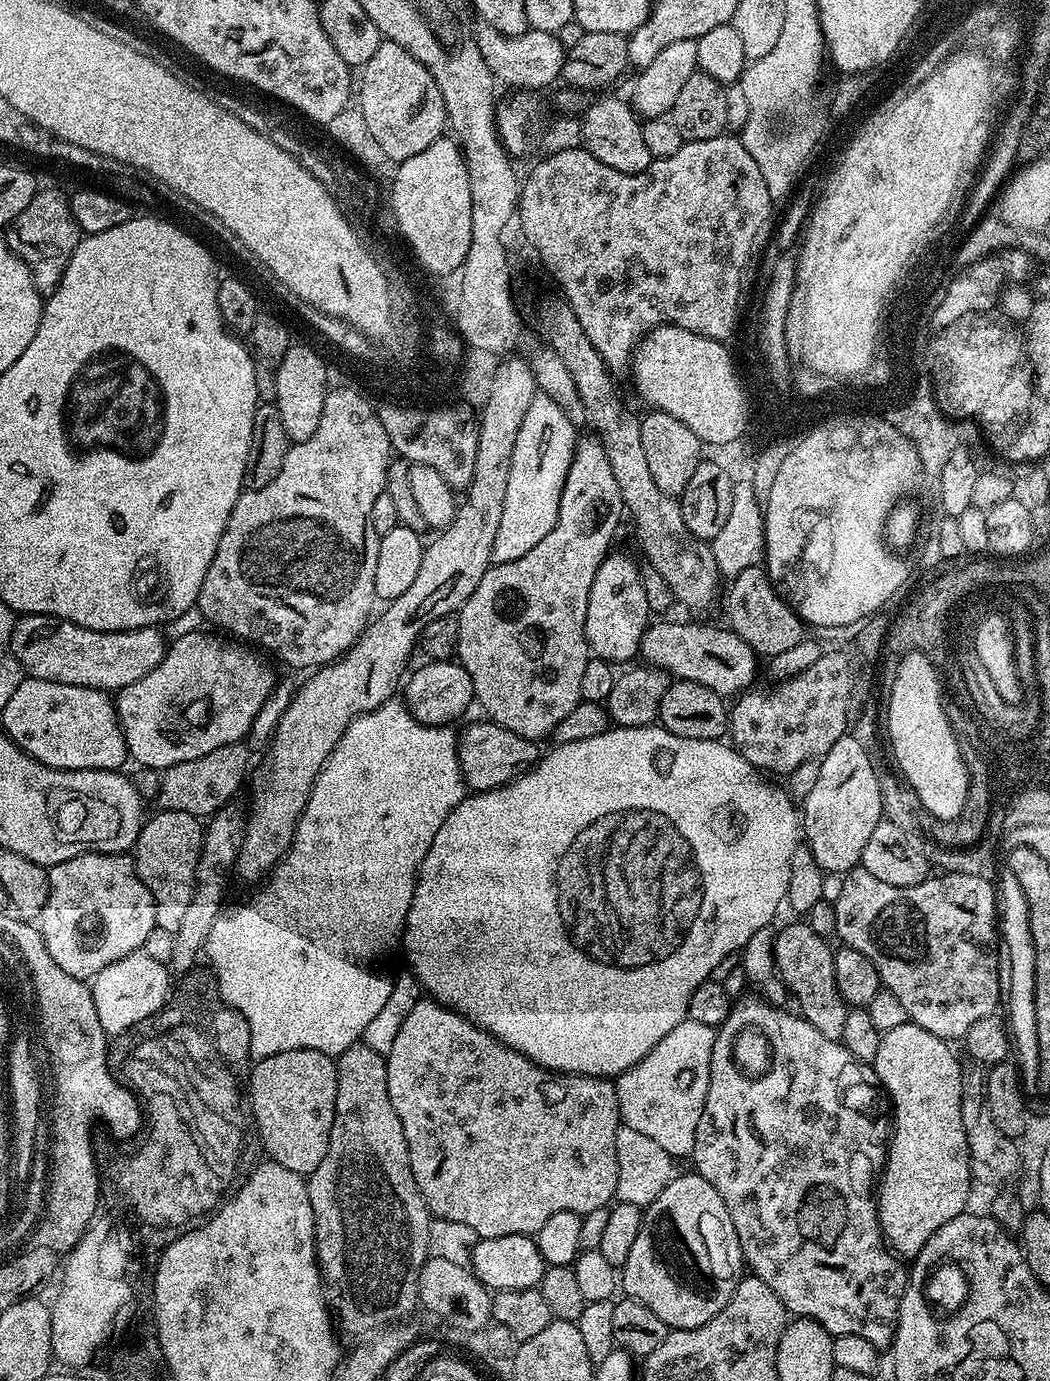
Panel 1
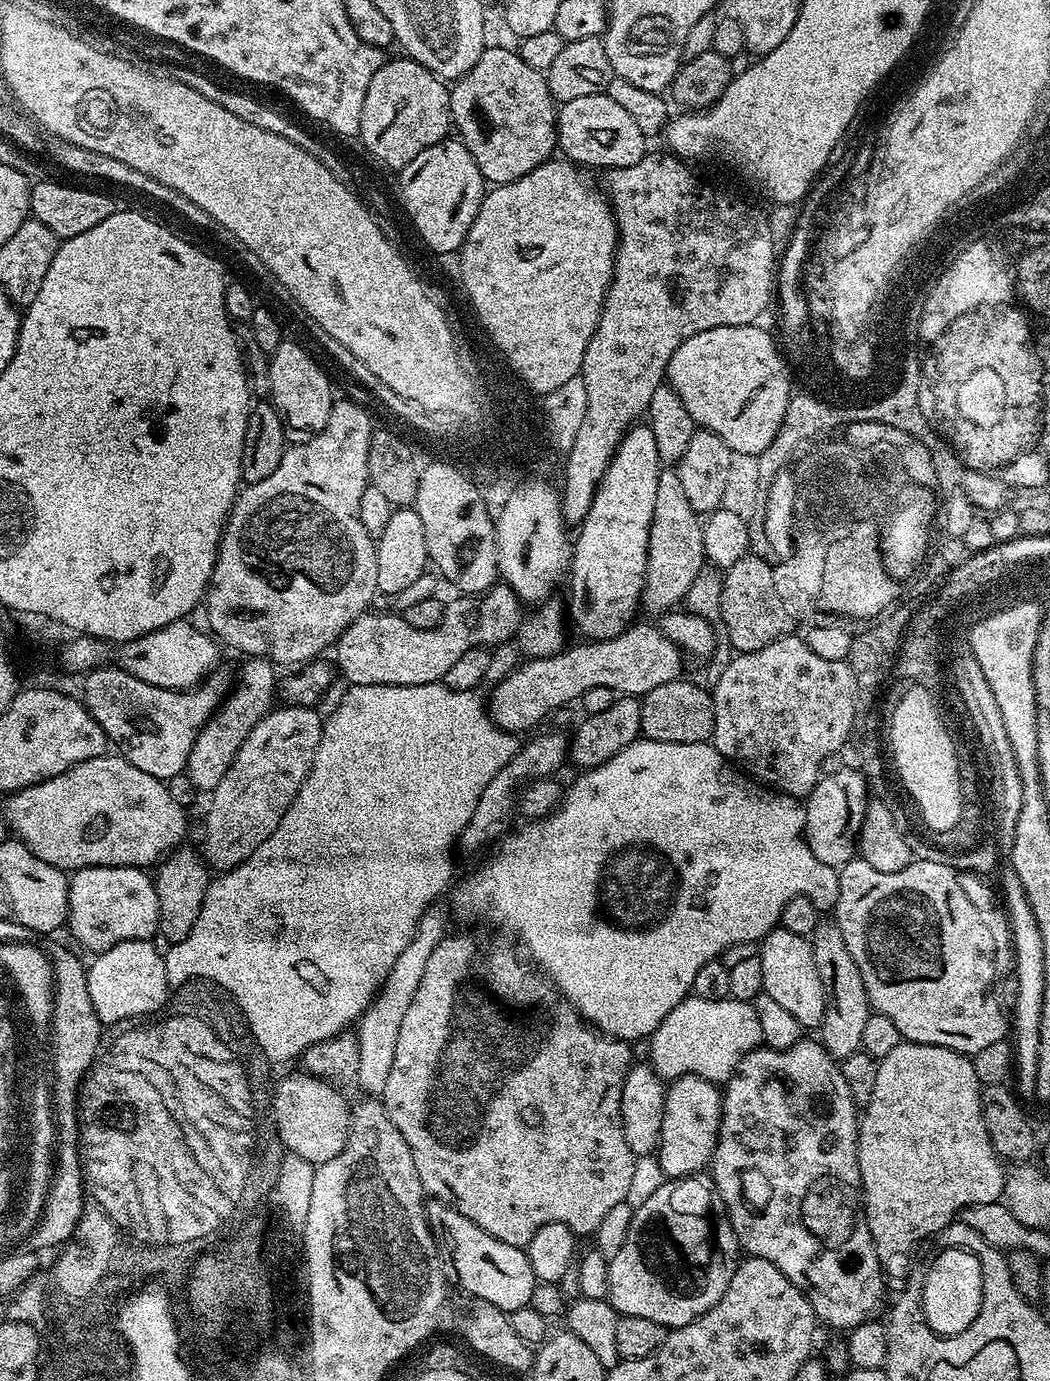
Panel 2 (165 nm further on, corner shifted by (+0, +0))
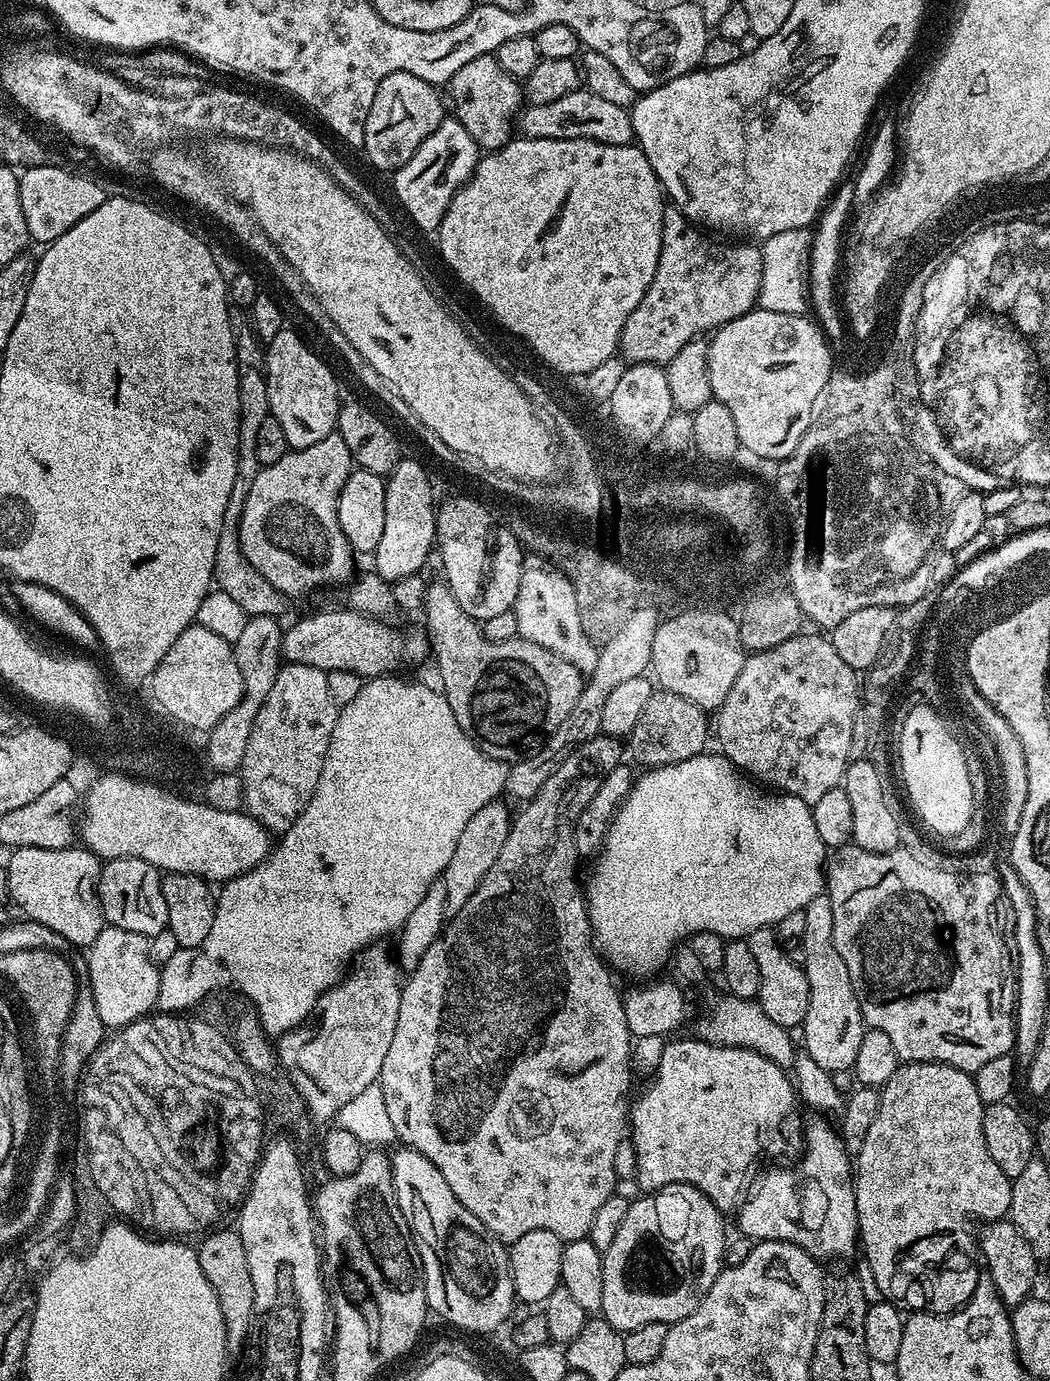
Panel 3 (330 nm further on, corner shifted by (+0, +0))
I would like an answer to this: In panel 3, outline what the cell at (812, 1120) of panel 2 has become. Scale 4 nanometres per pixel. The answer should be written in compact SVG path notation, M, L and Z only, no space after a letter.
M816 1118L804 1128L804 1157L789 1168L768 1168L756 1181L746 1188L746 1199L739 1205L740 1228L749 1236L749 1241L777 1240L790 1242L810 1255L817 1262L844 1260L852 1251L857 1251L860 1238L858 1210L856 1209L856 1185L854 1164L844 1148L839 1131L827 1124L827 1119Z

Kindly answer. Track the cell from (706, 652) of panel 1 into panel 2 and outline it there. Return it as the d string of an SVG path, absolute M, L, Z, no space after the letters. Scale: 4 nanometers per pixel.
M639 622L633 623L631 626L624 629L622 634L618 634L614 638L609 640L588 640L583 642L584 644L576 644L571 648L571 646L565 647L563 650L556 653L554 656L537 656L535 658L525 659L524 665L521 668L516 668L513 670L509 676L504 676L496 684L496 689L492 692L492 697L487 697L486 707L489 716L492 717L492 721L498 725L498 727L503 728L506 732L511 732L513 734L528 734L533 731L532 727L535 726L539 720L544 720L548 715L551 714L555 708L564 708L567 706L571 700L579 701L586 694L586 690L594 690L594 686L606 686L611 692L617 693L620 696L634 696L637 698L643 698L647 692L654 690L654 686L662 686L662 682L670 682L671 680L681 679L682 673L680 672L684 668L685 657L682 655L682 650L674 642L670 642L670 638L666 638L666 634L662 634L659 627L655 623L652 624L639 624Z

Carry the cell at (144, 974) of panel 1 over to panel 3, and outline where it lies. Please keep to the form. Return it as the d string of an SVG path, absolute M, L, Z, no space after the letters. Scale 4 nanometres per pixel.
M105 926L94 938L94 942L86 949L88 957L88 973L90 974L90 990L94 990L94 1006L98 1006L98 1018L102 1018L105 1029L119 1030L135 1020L143 1020L156 1008L158 986L160 985L160 968L150 958L148 949L149 937Z

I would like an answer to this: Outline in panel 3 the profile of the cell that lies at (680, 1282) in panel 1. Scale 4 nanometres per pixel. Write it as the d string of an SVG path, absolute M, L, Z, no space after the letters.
M666 1184L631 1201L618 1235L614 1237L614 1242L610 1242L610 1250L602 1254L602 1319L623 1334L650 1322L669 1325L686 1318L686 1314L696 1309L700 1299L710 1290L714 1278L718 1278L725 1267L724 1220L714 1202L710 1202L702 1190L689 1184Z

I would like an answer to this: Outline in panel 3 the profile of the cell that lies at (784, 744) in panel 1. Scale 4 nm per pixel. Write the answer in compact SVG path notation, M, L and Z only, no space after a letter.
M801 634L782 642L778 646L774 646L770 650L751 653L745 659L742 672L735 679L734 686L730 686L730 694L726 694L726 698L720 703L719 709L714 716L714 736L715 739L716 736L720 739L719 751L728 757L730 763L751 777L753 781L759 782L777 793L802 798L802 802L806 802L810 806L816 804L818 798L823 798L829 790L841 787L844 772L848 769L851 761L850 744L851 740L856 737L854 726L858 721L858 713L862 708L862 684L858 679L858 672L850 666L846 666L846 662L842 662L838 650L834 650L831 639L820 634L815 635Z

